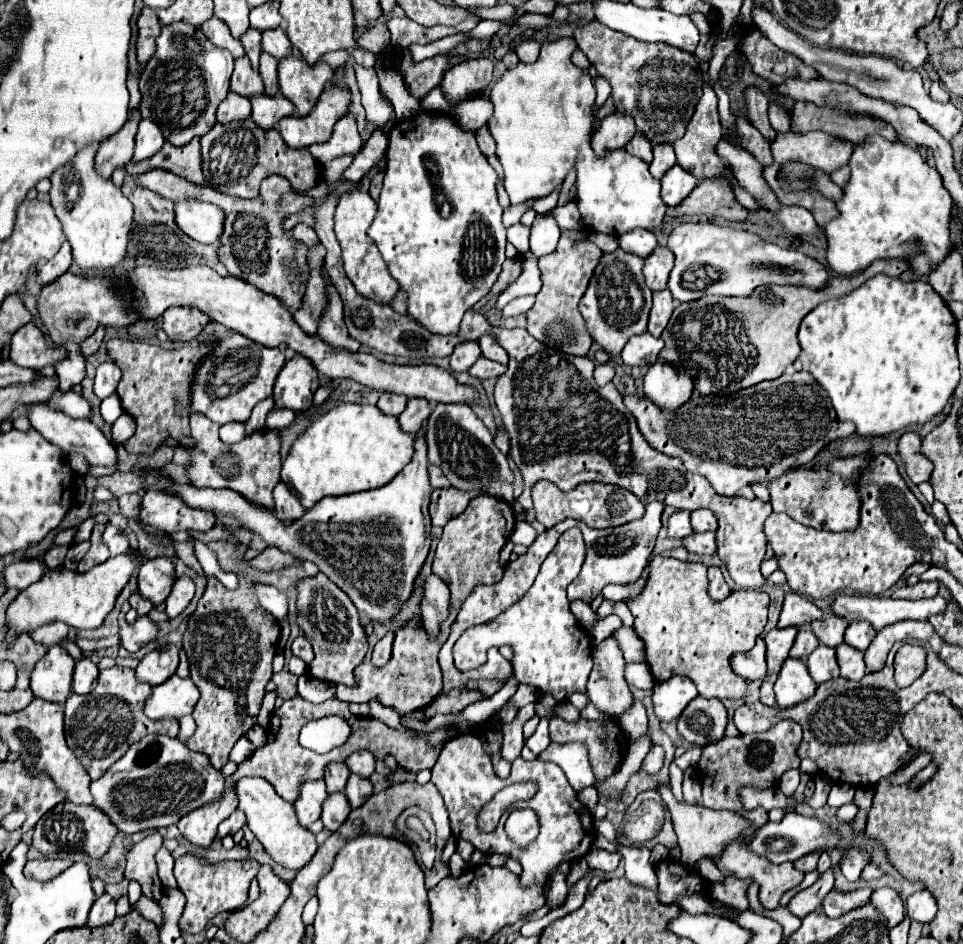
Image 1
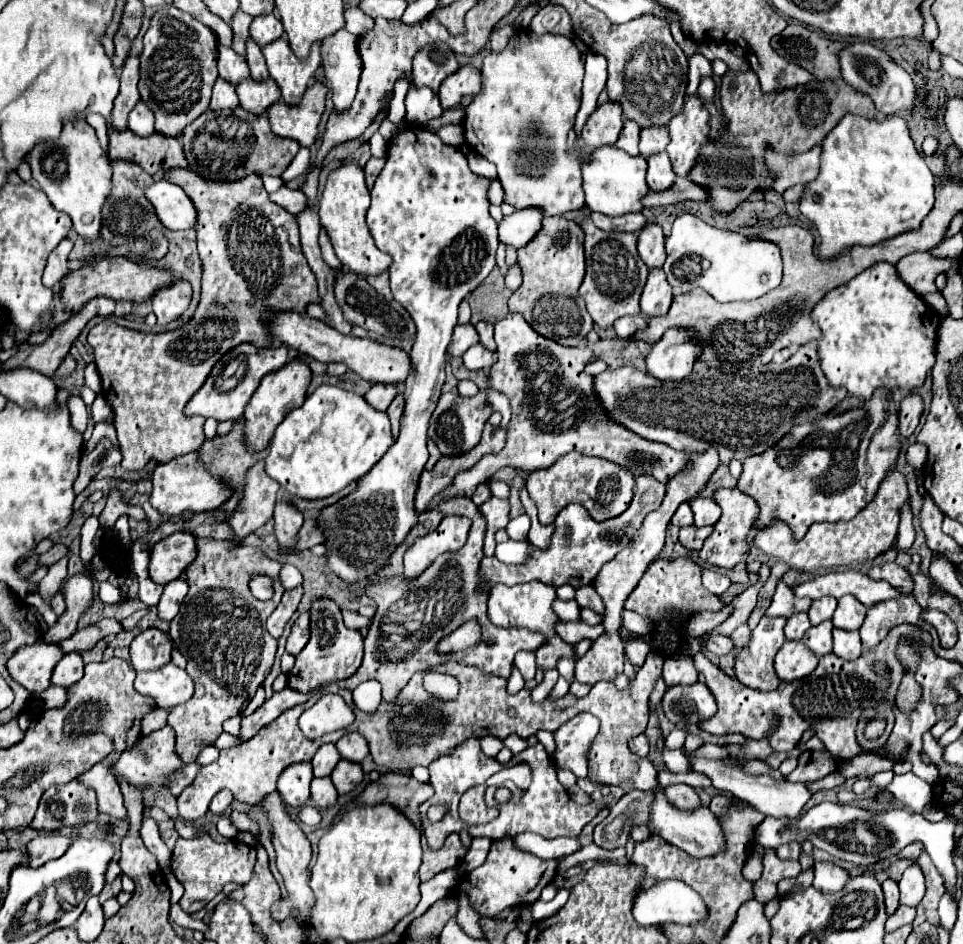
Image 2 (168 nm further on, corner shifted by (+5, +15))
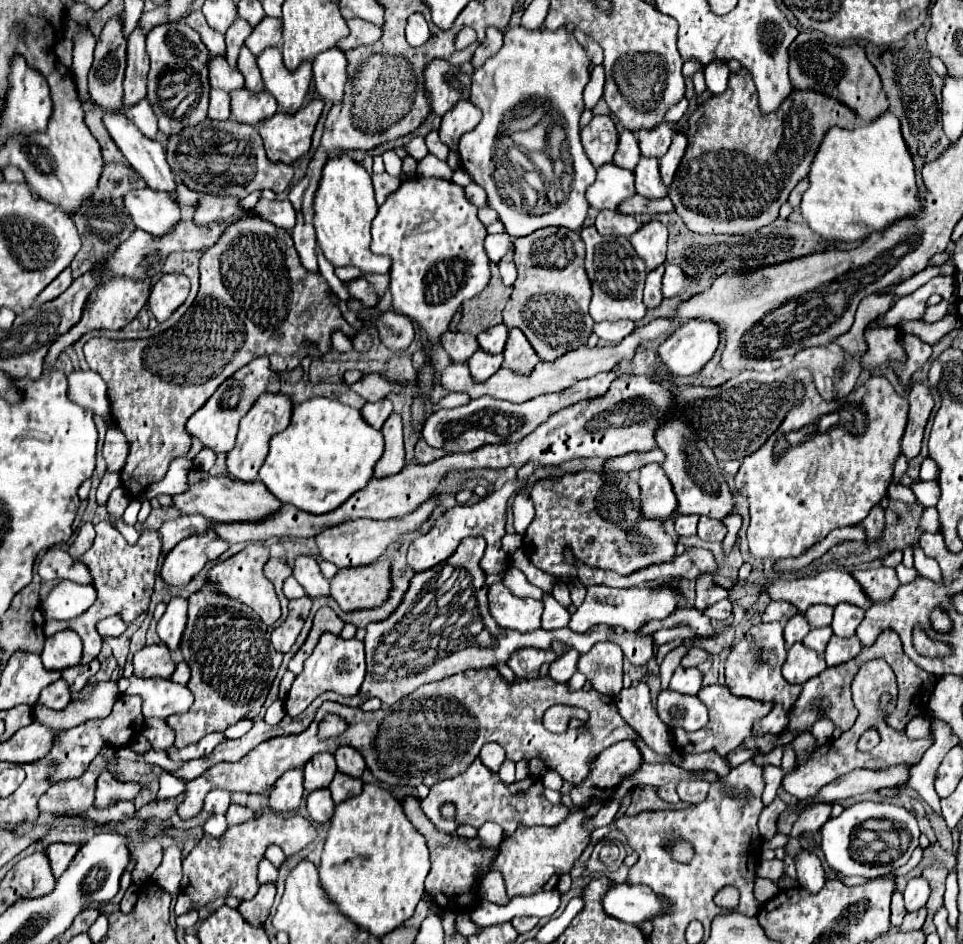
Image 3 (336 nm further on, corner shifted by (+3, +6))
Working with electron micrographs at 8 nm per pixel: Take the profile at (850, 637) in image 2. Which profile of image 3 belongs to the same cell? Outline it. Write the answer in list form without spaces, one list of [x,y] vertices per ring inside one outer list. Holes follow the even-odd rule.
[[[832,636],[828,642],[828,648],[824,652],[824,660],[828,666],[836,666],[836,664],[842,664],[842,662],[858,656],[860,650],[862,650],[862,646],[856,636],[852,636],[852,638]]]

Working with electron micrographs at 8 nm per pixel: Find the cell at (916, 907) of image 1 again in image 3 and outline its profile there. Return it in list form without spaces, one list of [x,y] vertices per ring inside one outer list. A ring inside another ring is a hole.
[[[920,876],[920,878],[912,878],[904,890],[904,902],[906,902],[906,910],[908,912],[916,912],[920,908],[926,906],[926,900],[930,896],[930,886],[928,882]]]

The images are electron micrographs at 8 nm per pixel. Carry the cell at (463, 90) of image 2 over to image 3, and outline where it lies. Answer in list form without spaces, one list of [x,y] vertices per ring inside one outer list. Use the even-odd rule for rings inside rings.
[[[472,100],[458,102],[454,110],[448,110],[442,116],[442,126],[440,126],[440,138],[446,146],[454,148],[458,144],[458,138],[464,132],[474,130],[474,126],[480,122],[480,110],[472,104]]]

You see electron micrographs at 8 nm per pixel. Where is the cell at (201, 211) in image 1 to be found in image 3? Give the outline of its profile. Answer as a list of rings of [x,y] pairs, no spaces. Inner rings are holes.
[[[132,190],[124,196],[124,204],[134,224],[152,236],[170,234],[180,222],[180,206],[166,192]]]

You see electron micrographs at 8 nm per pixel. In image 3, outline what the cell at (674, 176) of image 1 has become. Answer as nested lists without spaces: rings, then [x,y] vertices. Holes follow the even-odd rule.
[[[640,158],[636,170],[636,192],[644,198],[662,198],[666,196],[666,184],[658,174],[658,160],[656,158]]]

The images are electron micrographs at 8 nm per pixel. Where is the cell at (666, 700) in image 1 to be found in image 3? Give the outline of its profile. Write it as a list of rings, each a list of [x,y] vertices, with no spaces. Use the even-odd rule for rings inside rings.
[[[678,666],[670,680],[670,688],[680,694],[698,694],[700,686],[702,686],[702,674],[698,668]]]

